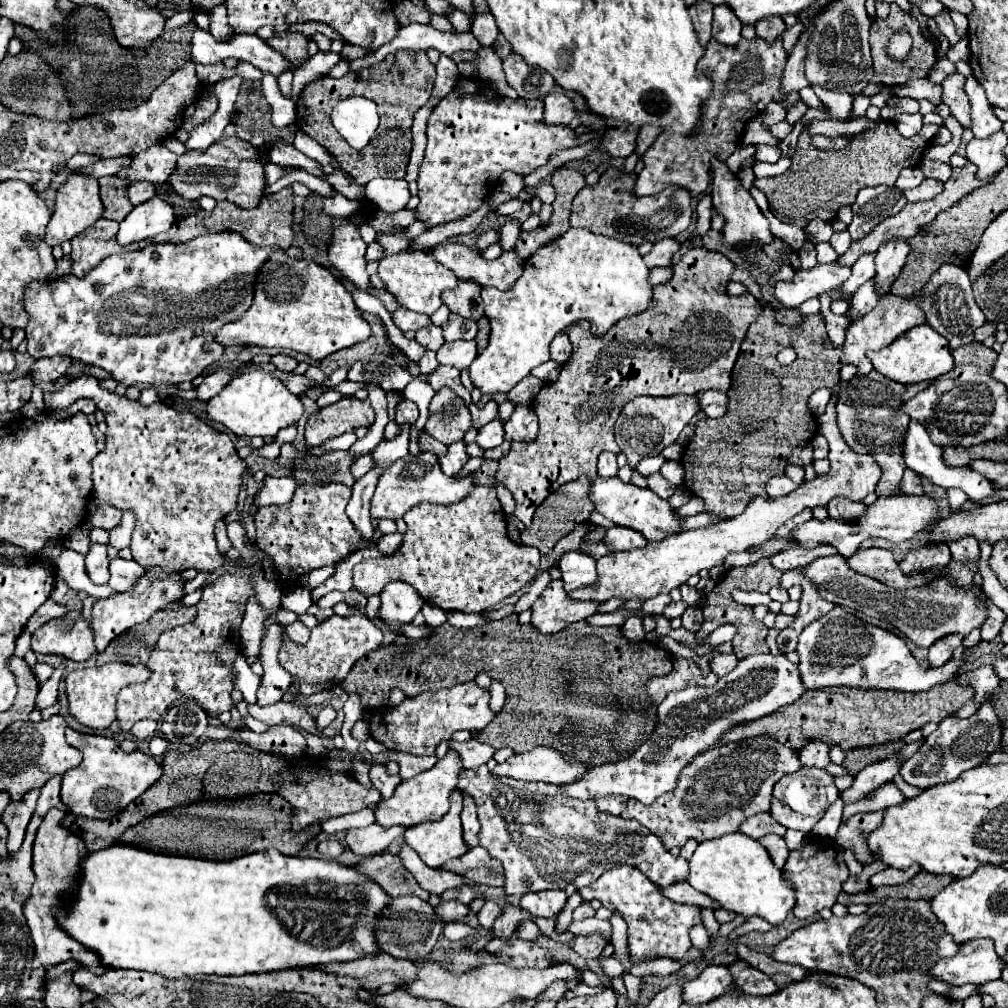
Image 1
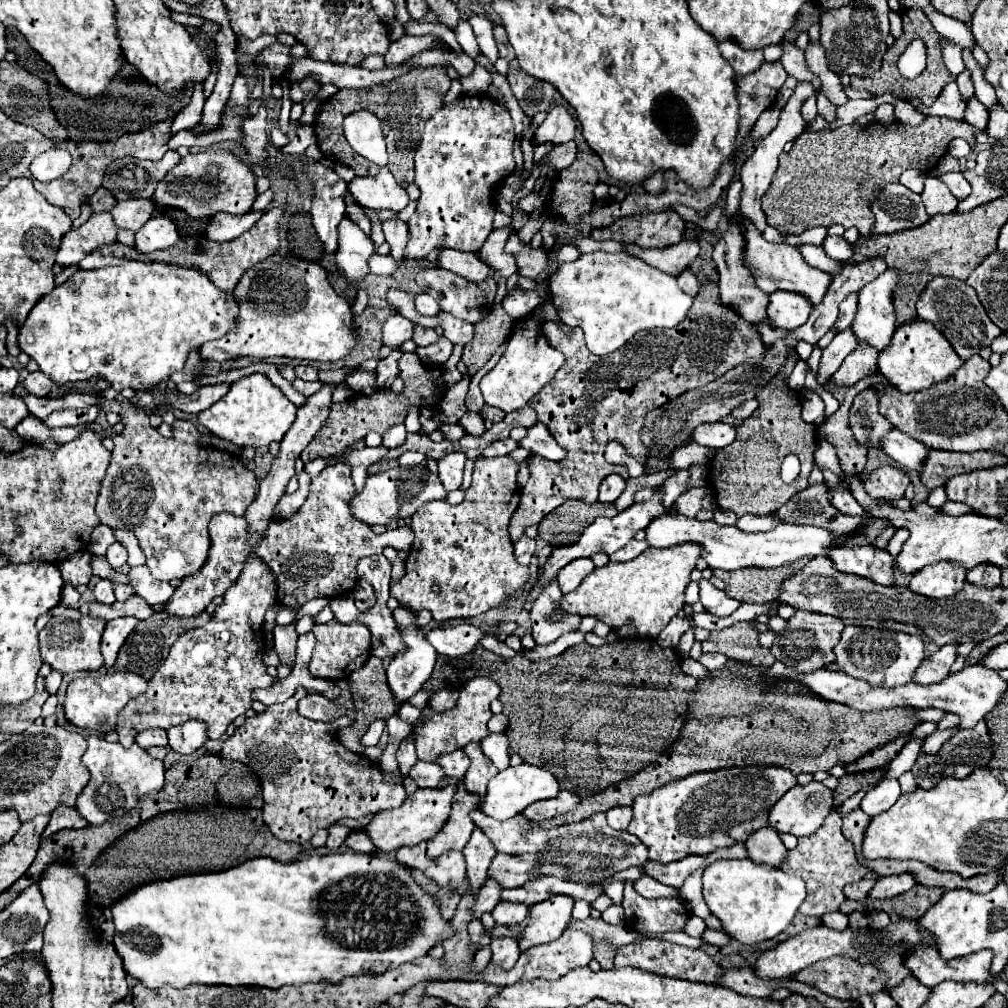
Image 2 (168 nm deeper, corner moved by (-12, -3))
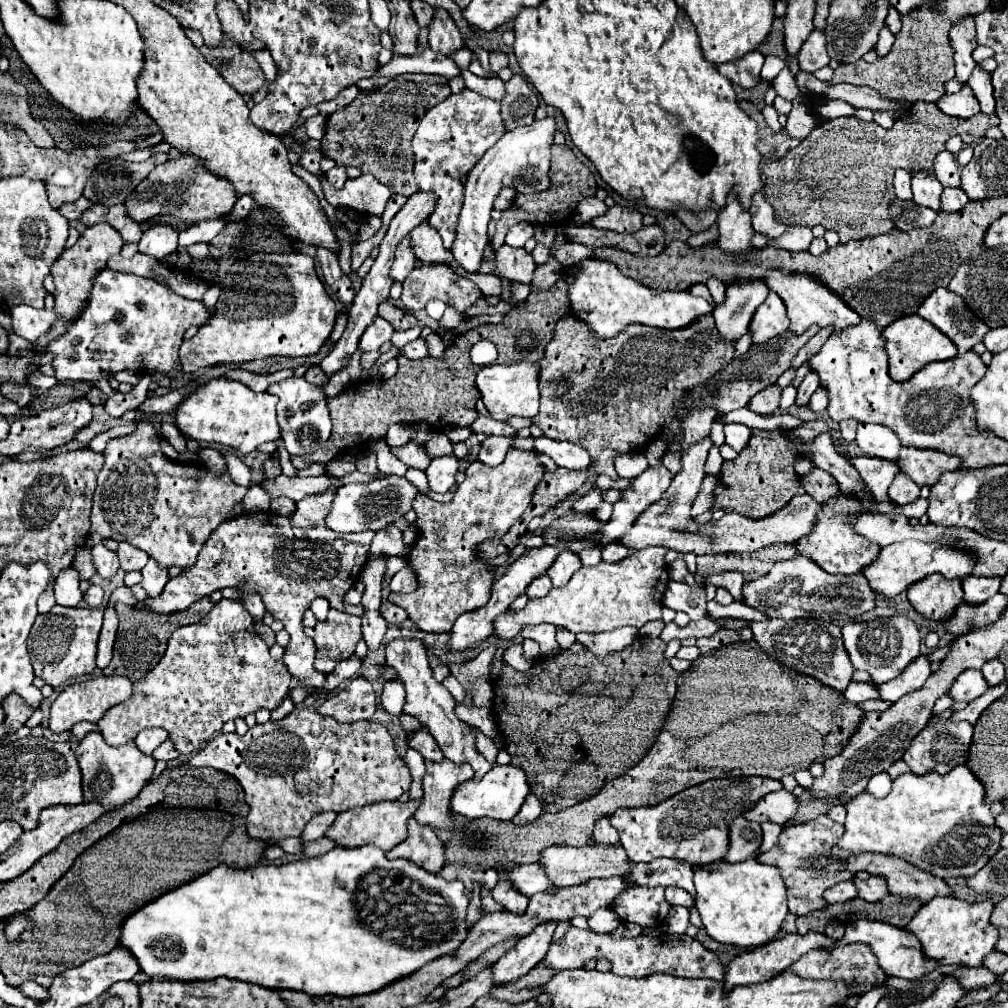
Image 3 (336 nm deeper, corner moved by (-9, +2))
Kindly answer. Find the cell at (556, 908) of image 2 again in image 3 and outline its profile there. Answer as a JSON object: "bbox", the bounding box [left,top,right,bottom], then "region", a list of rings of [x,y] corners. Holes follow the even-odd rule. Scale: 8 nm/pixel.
{"bbox":[491,922,557,986],"region":[[[547,922],[537,926],[537,930],[521,938],[503,958],[499,958],[491,968],[493,986],[517,980],[525,976],[533,966],[537,966],[543,960],[545,950],[549,950],[555,928],[557,922]]]}

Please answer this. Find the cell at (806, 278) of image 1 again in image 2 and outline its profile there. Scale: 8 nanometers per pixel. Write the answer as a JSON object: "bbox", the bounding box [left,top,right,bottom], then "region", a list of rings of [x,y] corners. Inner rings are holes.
{"bbox":[768,291,812,331],"region":[[[776,291],[770,295],[770,305],[768,305],[768,317],[774,327],[782,327],[788,331],[794,331],[800,327],[812,311],[812,303],[804,299],[802,295],[796,293],[786,293],[786,291]]]}

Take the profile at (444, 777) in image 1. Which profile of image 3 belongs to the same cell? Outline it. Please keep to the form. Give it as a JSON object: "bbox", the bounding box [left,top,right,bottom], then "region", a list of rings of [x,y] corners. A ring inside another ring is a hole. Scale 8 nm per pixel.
{"bbox":[325,800,421,850],"region":[[[409,800],[405,804],[401,802],[379,802],[379,804],[369,804],[359,810],[347,810],[337,814],[337,820],[333,826],[325,832],[325,838],[331,838],[337,846],[343,848],[359,848],[365,844],[375,844],[381,850],[391,850],[395,848],[401,840],[407,838],[407,820],[415,814],[419,808],[421,800]]]}

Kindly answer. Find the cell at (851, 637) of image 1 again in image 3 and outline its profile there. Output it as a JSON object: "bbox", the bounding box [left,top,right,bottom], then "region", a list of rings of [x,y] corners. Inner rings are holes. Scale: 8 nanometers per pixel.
{"bbox":[841,616,921,682],"region":[[[887,616],[887,618],[875,618],[869,622],[855,622],[845,624],[841,628],[843,642],[849,652],[849,658],[857,670],[865,670],[871,674],[873,682],[887,682],[895,676],[899,676],[915,658],[921,656],[921,634],[913,620],[907,616]]]}

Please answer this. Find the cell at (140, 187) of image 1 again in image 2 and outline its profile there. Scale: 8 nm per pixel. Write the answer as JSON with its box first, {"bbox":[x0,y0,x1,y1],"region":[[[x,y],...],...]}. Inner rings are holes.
{"bbox":[110,199,156,231],"region":[[[128,199],[120,201],[110,213],[114,217],[116,227],[138,231],[152,217],[154,209],[156,205],[152,203],[152,199]]]}

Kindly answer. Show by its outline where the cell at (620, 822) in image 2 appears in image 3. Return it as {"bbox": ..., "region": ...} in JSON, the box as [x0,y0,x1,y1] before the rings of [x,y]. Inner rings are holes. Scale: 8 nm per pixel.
{"bbox":[593,818,617,846],"region":[[[601,818],[595,824],[595,832],[593,832],[593,842],[601,844],[601,846],[615,846],[617,844],[617,830],[609,824],[609,818]]]}

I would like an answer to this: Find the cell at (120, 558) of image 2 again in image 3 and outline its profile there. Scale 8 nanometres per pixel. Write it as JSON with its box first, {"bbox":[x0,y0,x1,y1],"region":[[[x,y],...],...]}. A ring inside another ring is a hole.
{"bbox":[91,544,119,578],"region":[[[97,544],[91,548],[91,554],[93,554],[93,566],[97,570],[97,574],[101,578],[113,578],[117,568],[119,568],[119,562],[117,562],[117,554],[107,550],[103,544]]]}

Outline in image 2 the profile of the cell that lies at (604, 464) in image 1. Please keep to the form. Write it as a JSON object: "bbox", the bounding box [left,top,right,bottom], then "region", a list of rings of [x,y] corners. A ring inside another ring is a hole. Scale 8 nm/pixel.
{"bbox":[598,473,626,503],"region":[[[616,473],[608,475],[608,477],[602,481],[602,485],[600,485],[598,501],[602,501],[602,503],[612,503],[612,501],[616,501],[616,499],[620,497],[620,493],[624,491],[624,485],[626,485],[626,481],[624,481],[620,475],[616,475]]]}

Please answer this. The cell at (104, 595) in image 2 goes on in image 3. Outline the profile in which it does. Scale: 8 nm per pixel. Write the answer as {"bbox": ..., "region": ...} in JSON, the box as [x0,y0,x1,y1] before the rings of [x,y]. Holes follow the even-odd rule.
{"bbox":[83,586,103,608],"region":[[[89,586],[89,590],[85,592],[83,596],[83,602],[89,606],[89,608],[99,608],[101,602],[103,602],[103,590],[99,586]]]}

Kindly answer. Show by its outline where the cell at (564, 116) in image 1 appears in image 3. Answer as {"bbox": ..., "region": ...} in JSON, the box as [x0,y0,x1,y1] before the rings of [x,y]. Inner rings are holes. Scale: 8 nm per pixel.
{"bbox":[451,118,555,274],"region":[[[545,118],[545,120],[535,120],[531,126],[515,128],[487,150],[487,154],[477,162],[473,172],[467,174],[465,182],[465,198],[463,198],[463,208],[459,214],[457,222],[457,240],[451,246],[451,252],[457,260],[457,264],[469,272],[469,274],[479,274],[479,266],[483,262],[483,250],[489,242],[487,238],[487,224],[491,220],[491,210],[493,202],[499,196],[503,188],[515,188],[517,194],[531,196],[537,192],[545,192],[551,186],[549,170],[551,170],[551,144],[553,144],[553,134],[555,134],[555,120]]]}

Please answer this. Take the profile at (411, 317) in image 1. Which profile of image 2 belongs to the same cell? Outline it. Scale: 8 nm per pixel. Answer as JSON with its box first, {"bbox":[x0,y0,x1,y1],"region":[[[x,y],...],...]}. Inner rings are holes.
{"bbox":[382,315,416,347],"region":[[[392,315],[386,319],[384,327],[382,327],[382,341],[388,347],[398,347],[404,341],[412,339],[412,327],[416,327],[416,323],[412,323],[410,319],[402,317],[402,315]]]}

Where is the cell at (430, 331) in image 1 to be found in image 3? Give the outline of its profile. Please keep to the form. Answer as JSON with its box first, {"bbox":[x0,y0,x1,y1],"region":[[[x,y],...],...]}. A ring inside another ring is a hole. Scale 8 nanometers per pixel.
{"bbox":[379,300,417,330],"region":[[[385,300],[381,302],[379,306],[379,316],[389,320],[389,324],[393,324],[395,330],[407,330],[411,328],[413,324],[417,324],[417,318],[413,314],[409,314],[405,308],[393,304],[391,300]]]}

